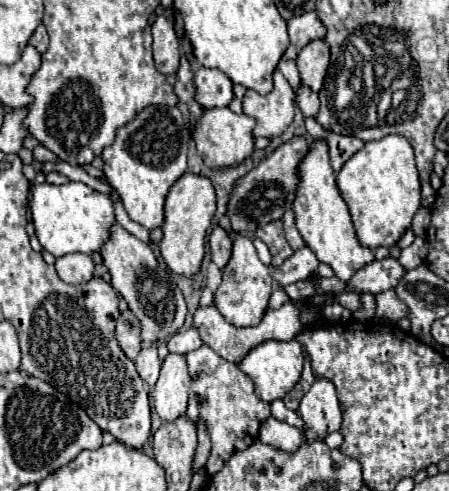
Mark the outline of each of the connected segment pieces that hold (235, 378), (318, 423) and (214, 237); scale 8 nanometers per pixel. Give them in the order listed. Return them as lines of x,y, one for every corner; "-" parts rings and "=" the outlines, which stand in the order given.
202,345
200,349
188,353
186,359
192,377
192,395
186,417
192,419
192,423
198,423
202,419
206,425
206,431
212,439
206,473
214,475
224,467
234,451
244,451
258,439
260,423
270,417
270,405
254,393
252,379
244,375
236,363
222,359
208,345
=
316,379
310,391
302,397
298,415
304,421
306,443
314,443
316,439
322,441
332,431
338,431
342,423
342,411
334,385
328,379
=
216,227
210,235
210,251
212,251
212,261
224,269
230,255
232,255
232,237
226,229

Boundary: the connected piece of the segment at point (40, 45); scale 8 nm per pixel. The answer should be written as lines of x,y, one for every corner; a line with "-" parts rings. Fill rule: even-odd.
40,23
40,25
36,27
36,31
32,33
30,43
32,43
40,53
44,53
44,51
48,49
48,33
46,33
46,27
44,27
42,23

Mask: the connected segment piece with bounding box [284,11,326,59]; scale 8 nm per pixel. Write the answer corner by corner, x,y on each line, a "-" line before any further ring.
308,11
296,19
288,21
288,37
290,37
290,47
284,53
284,59
296,59
298,51
308,45
310,41
324,39
324,23
320,23
316,11

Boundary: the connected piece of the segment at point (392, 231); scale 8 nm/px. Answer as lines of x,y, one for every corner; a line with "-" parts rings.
386,135
380,141
364,143
364,147
340,169
336,185
350,209
358,241
368,249
396,245
410,227
414,213
420,209
420,177
414,151
402,135

